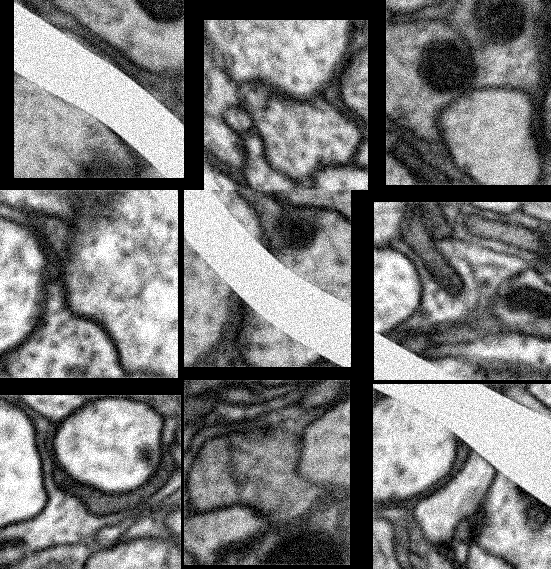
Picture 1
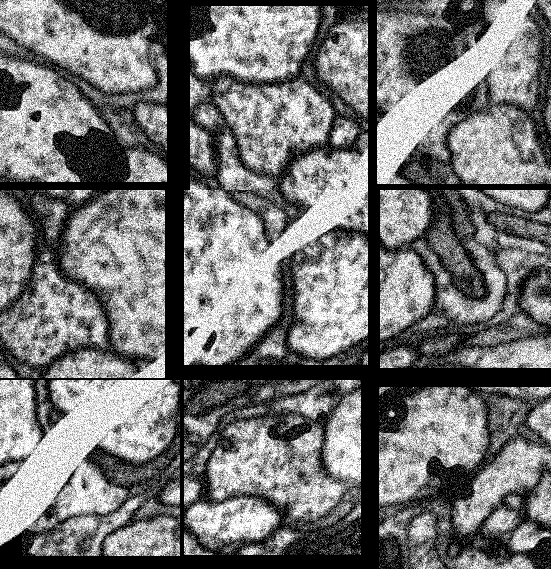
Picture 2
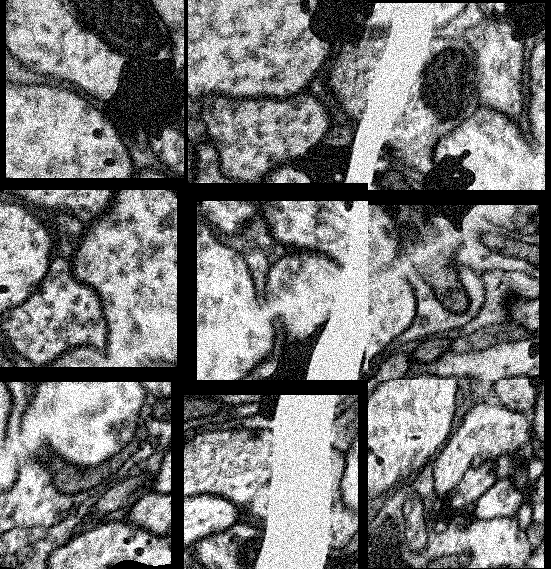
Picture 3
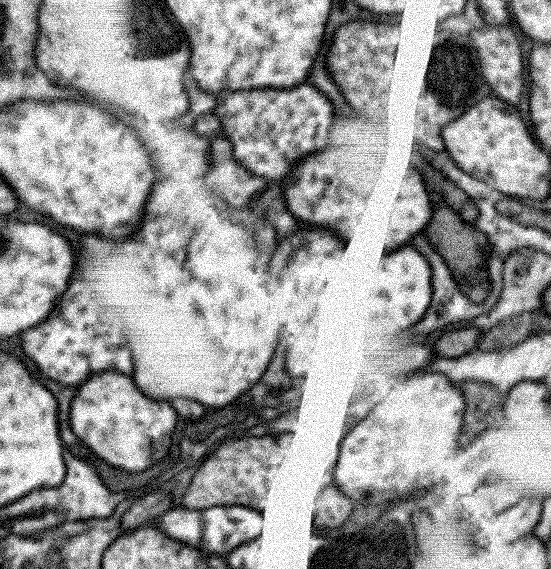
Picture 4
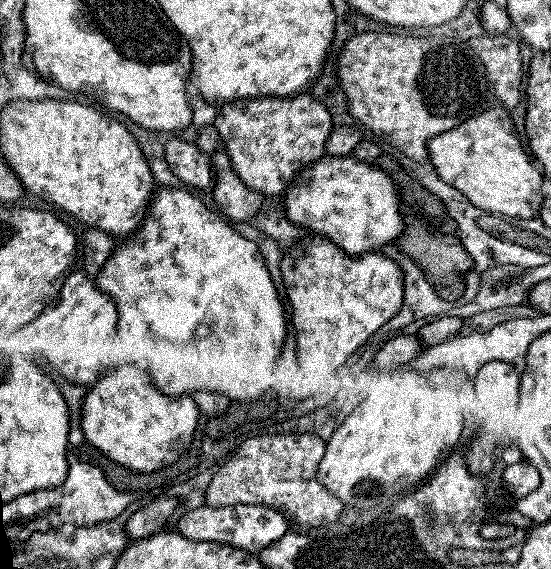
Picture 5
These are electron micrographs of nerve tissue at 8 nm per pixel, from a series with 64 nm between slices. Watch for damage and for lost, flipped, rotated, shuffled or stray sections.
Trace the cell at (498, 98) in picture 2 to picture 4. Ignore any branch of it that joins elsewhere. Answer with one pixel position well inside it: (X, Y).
(498, 48)

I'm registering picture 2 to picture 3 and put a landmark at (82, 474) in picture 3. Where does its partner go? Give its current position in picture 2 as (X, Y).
(132, 470)

